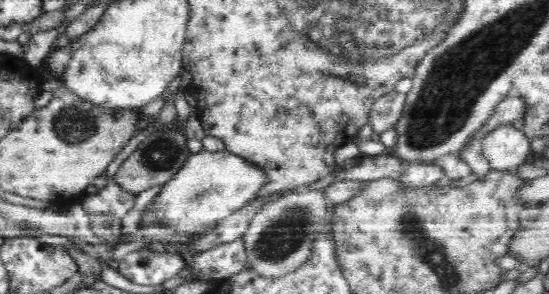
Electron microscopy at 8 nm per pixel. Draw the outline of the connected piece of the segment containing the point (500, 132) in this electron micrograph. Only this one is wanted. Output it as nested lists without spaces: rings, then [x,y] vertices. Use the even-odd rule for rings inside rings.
[[[512,125],[499,127],[483,137],[483,153],[493,170],[512,171],[532,159],[531,143]]]

